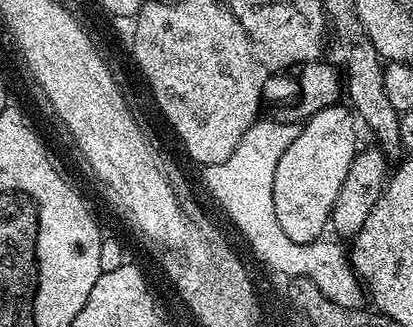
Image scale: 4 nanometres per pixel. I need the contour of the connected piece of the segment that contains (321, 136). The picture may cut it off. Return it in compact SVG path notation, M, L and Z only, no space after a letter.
M347 105L327 106L301 125L294 144L282 152L282 160L278 160L278 168L274 172L274 212L278 216L278 224L282 224L282 232L286 232L290 240L298 244L314 242L323 235L320 233L324 229L329 229L334 200L338 200L342 180L346 180L346 172L350 172L350 164L358 149L355 121L357 119Z

